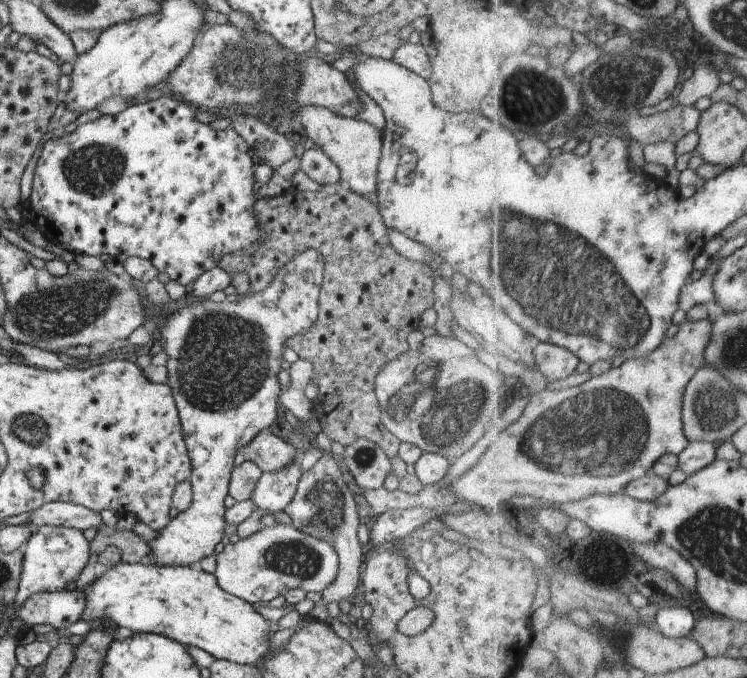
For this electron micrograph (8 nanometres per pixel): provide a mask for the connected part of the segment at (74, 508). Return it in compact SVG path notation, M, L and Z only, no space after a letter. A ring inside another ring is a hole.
M52 501L43 504L39 509L31 512L26 522L32 532L41 526L70 527L79 531L88 528L97 529L102 524L99 513L87 508L64 501Z

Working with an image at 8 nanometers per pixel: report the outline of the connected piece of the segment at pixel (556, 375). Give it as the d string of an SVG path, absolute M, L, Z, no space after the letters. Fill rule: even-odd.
M537 341L533 349L536 371L544 375L550 382L566 379L579 366L580 359L567 348L554 343Z

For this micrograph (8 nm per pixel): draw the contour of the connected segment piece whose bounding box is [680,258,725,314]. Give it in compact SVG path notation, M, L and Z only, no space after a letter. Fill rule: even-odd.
M714 258L703 271L699 280L687 282L681 292L680 308L688 314L695 306L707 304L717 300L714 281L717 272L722 268L725 258Z

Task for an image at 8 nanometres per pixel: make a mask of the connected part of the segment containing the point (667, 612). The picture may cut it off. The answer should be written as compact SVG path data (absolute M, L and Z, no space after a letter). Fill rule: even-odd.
M663 608L658 610L654 627L665 637L679 639L690 637L696 622L689 608Z

